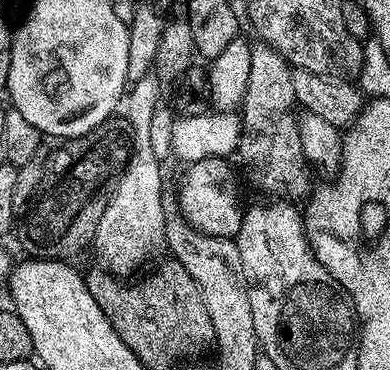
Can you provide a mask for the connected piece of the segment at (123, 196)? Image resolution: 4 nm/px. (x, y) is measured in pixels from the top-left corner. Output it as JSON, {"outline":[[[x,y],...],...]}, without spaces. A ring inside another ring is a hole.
{"outline":[[[154,74],[135,81],[124,98],[125,119],[132,128],[132,157],[128,159],[126,170],[120,175],[116,188],[109,196],[102,218],[98,218],[94,249],[100,255],[99,263],[107,271],[121,277],[130,272],[139,273],[144,263],[155,254],[164,243],[164,176],[160,173],[162,160],[155,156],[150,146],[150,123],[154,110],[160,106],[159,77]]]}

